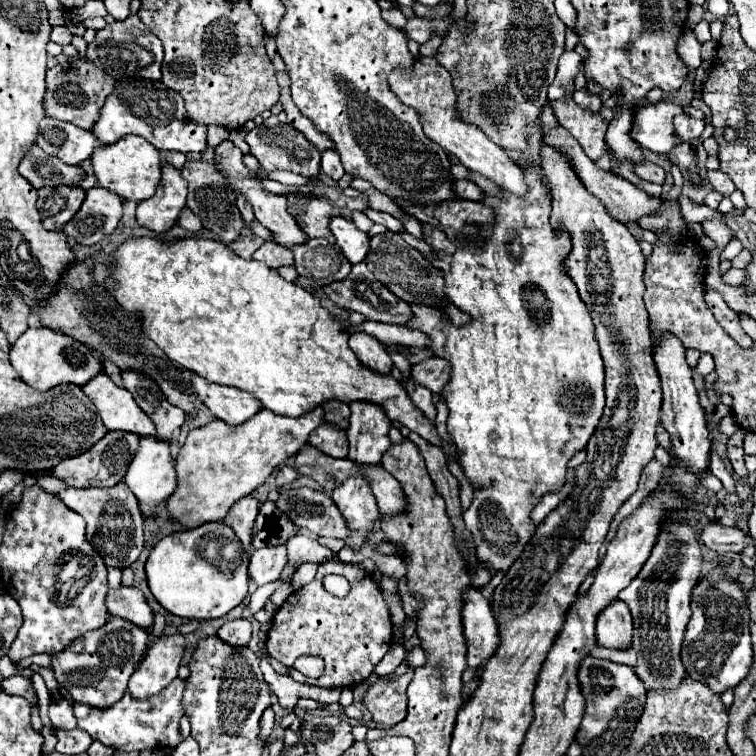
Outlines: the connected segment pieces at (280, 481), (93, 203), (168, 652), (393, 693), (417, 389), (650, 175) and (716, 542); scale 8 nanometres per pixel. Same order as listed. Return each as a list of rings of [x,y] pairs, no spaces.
[[[282,467],[282,469],[278,471],[278,475],[276,475],[276,485],[278,485],[278,487],[288,485],[288,483],[292,483],[296,477],[298,477],[298,473],[296,473],[292,467]]]
[[[92,187],[86,191],[80,211],[72,217],[72,221],[68,221],[68,225],[64,225],[64,231],[80,245],[94,245],[112,235],[120,219],[120,197],[104,187]]]
[[[162,635],[156,639],[154,645],[146,651],[144,661],[140,661],[136,673],[130,677],[130,695],[148,699],[174,681],[178,677],[184,645],[186,641],[182,635]]]
[[[408,669],[396,679],[378,679],[368,687],[362,703],[368,707],[374,722],[392,727],[406,717],[406,687],[410,685],[412,677],[414,671]]]
[[[412,377],[408,379],[406,389],[408,389],[408,395],[412,397],[412,401],[416,403],[416,407],[418,407],[430,421],[434,421],[434,417],[436,417],[436,407],[434,407],[434,403],[432,403],[432,391],[426,389],[426,387],[422,387],[422,385],[418,385],[418,383],[414,383]]]
[[[644,161],[642,165],[634,165],[634,173],[644,179],[644,181],[650,181],[650,183],[664,183],[664,169],[650,163],[650,161]]]
[[[708,523],[700,531],[700,543],[712,551],[718,551],[718,553],[726,553],[726,551],[740,553],[748,543],[752,543],[752,537],[744,535],[736,527],[726,527],[720,523]]]

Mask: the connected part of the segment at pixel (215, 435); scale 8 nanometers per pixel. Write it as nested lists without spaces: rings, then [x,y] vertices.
[[[316,407],[302,417],[284,417],[260,409],[238,427],[216,419],[204,427],[192,429],[176,457],[178,487],[170,501],[166,501],[170,521],[184,529],[194,529],[208,521],[222,521],[238,499],[258,489],[280,463],[298,453],[308,441],[308,433],[322,423],[322,415],[322,407]]]

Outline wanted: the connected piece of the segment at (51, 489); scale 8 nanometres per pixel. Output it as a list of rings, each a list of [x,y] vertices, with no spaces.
[[[48,473],[40,475],[40,477],[36,479],[36,485],[38,485],[42,491],[46,491],[46,493],[56,493],[56,491],[62,491],[62,489],[66,487],[66,485],[60,485],[58,479],[48,477]]]

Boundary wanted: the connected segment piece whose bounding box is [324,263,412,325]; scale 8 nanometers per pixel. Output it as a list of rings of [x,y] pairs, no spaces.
[[[360,263],[360,265],[354,265],[350,275],[342,281],[334,281],[330,285],[324,287],[324,293],[328,295],[328,299],[332,299],[336,305],[340,307],[346,307],[350,311],[358,311],[362,313],[366,319],[372,319],[372,321],[380,321],[380,323],[396,323],[396,325],[404,325],[412,319],[412,311],[410,311],[410,305],[406,301],[402,301],[400,297],[392,295],[392,291],[386,289],[386,285],[382,285],[376,277],[372,277],[372,271]]]

